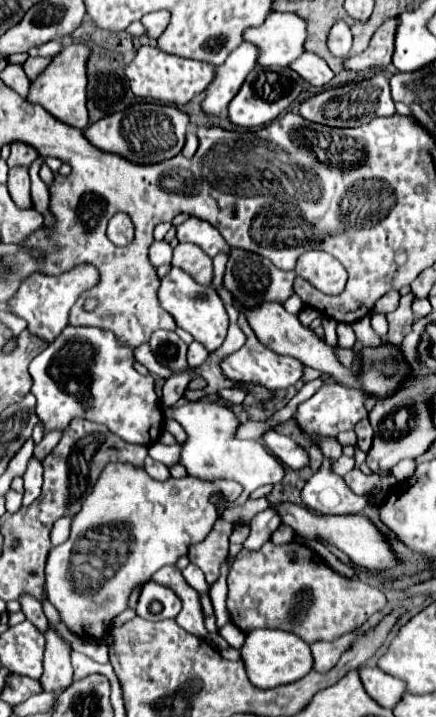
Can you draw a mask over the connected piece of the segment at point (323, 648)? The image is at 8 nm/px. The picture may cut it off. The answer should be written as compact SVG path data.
M347 633L347 635L339 637L337 641L317 641L317 643L313 643L311 645L313 669L317 669L319 673L327 673L337 663L341 653L353 643L355 637L357 637L357 633Z

